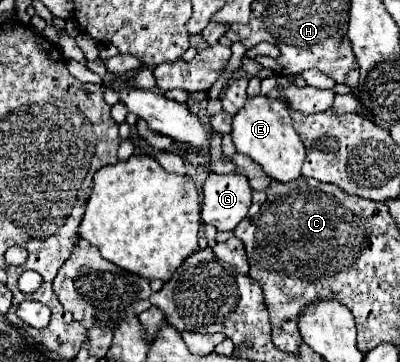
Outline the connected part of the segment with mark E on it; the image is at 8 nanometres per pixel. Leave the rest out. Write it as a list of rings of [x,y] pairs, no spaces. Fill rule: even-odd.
[[[266,95],[252,97],[244,105],[242,111],[234,115],[232,121],[232,141],[238,153],[252,157],[258,165],[262,165],[264,173],[270,179],[280,183],[288,183],[300,177],[300,169],[306,157],[306,149],[292,127],[292,117],[288,113],[288,103],[280,99],[268,99]]]

